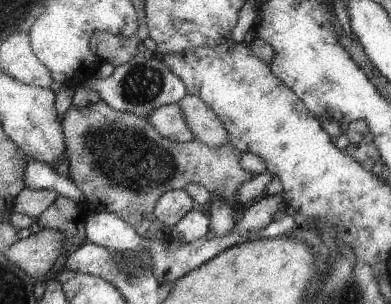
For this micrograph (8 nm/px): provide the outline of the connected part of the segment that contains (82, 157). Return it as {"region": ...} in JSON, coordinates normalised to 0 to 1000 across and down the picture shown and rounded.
{"region":[[[258,329],[215,362],[174,355],[159,391],[159,444],[179,539],[182,592],[205,625],[207,664],[217,681],[228,694],[289,701],[358,780],[379,786],[432,783],[430,743],[394,707],[394,671],[427,628],[471,618],[483,599],[509,602],[524,612],[540,655],[570,655],[601,681],[614,674],[598,651],[601,625],[645,582],[639,566],[616,549],[616,503],[591,470],[570,470],[545,487],[499,454],[471,470],[440,464],[414,451],[373,388],[286,359]]]}

